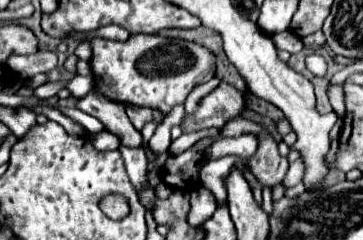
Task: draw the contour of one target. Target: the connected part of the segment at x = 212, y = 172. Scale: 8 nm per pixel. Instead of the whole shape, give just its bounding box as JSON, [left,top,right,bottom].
[200,155,244,203]

